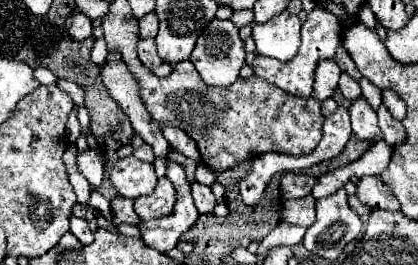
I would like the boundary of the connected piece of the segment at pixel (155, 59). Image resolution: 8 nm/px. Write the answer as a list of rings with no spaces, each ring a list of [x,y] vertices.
[[[152,38],[138,42],[138,58],[142,60],[142,64],[146,68],[156,68],[156,66],[162,64],[162,58],[156,52],[156,42]]]

